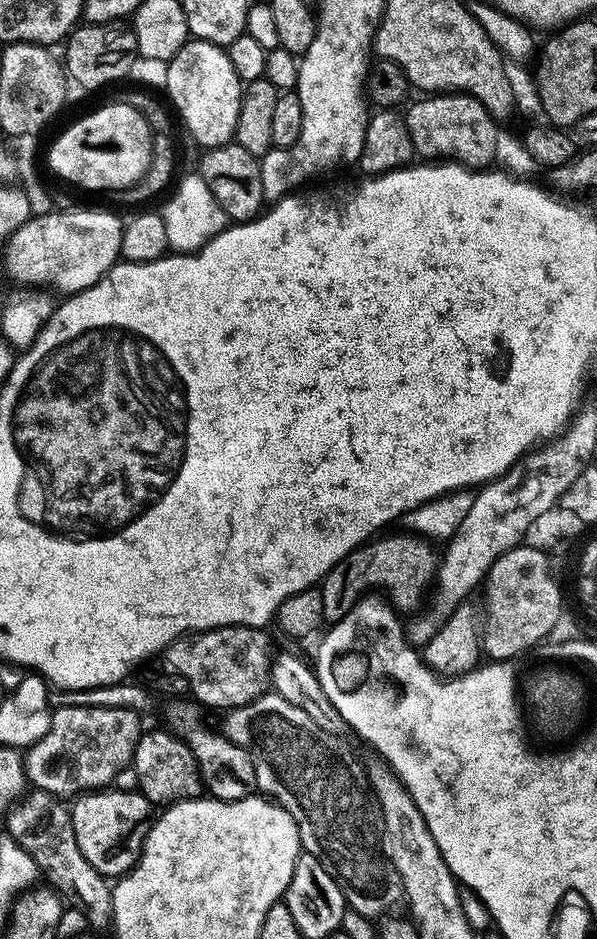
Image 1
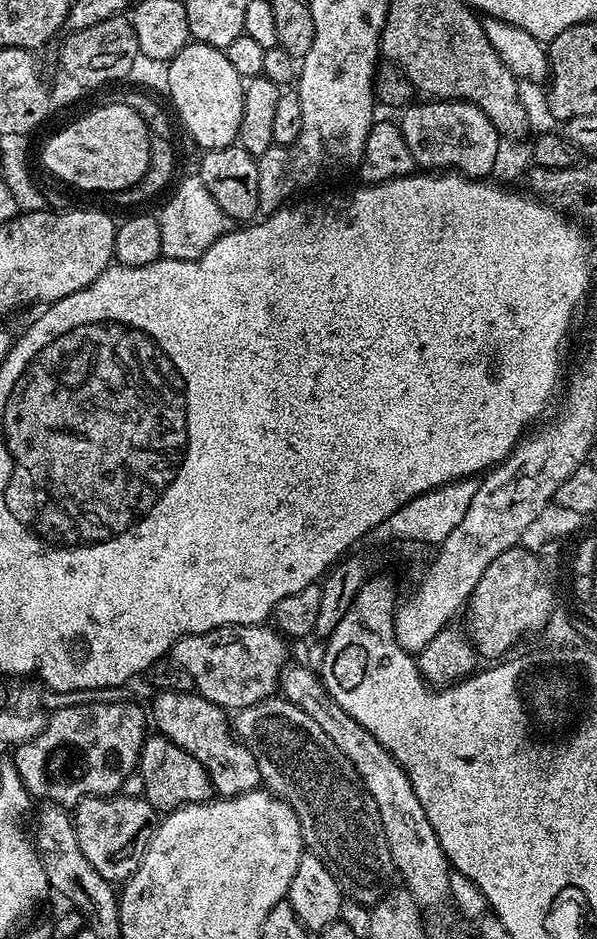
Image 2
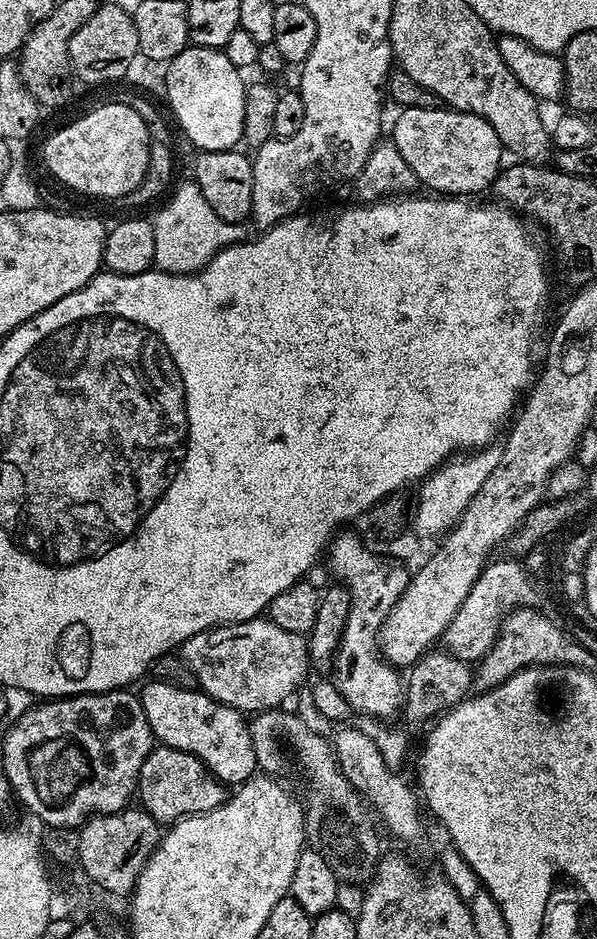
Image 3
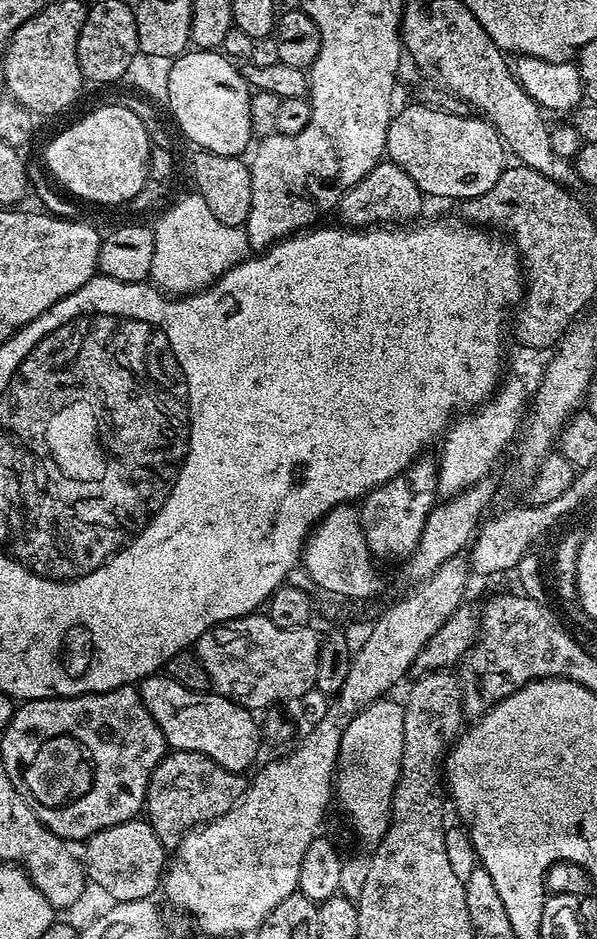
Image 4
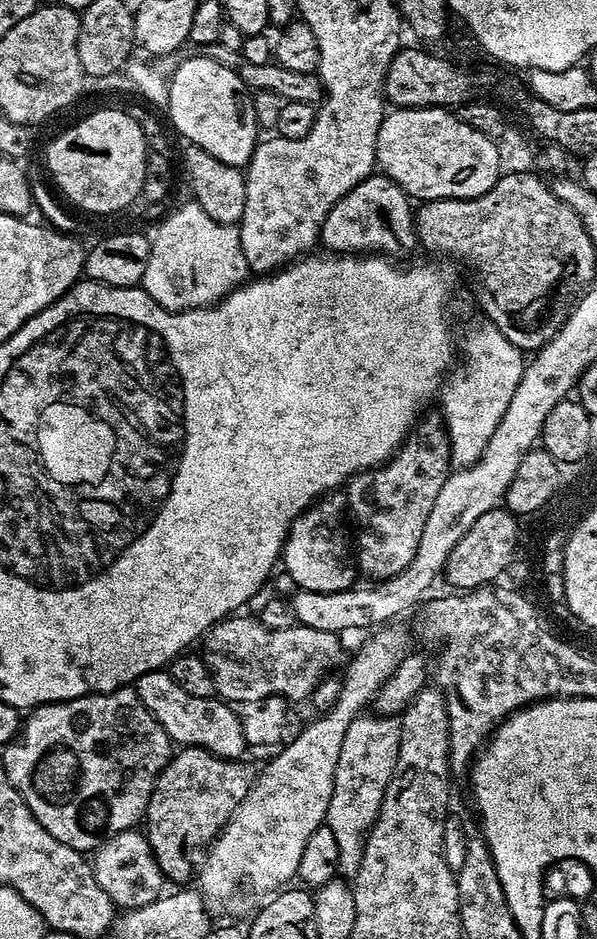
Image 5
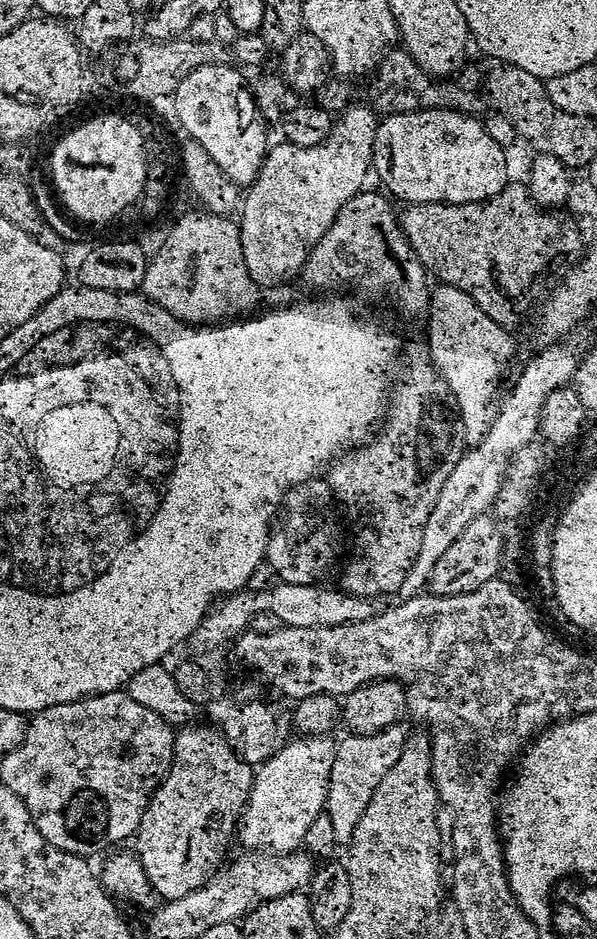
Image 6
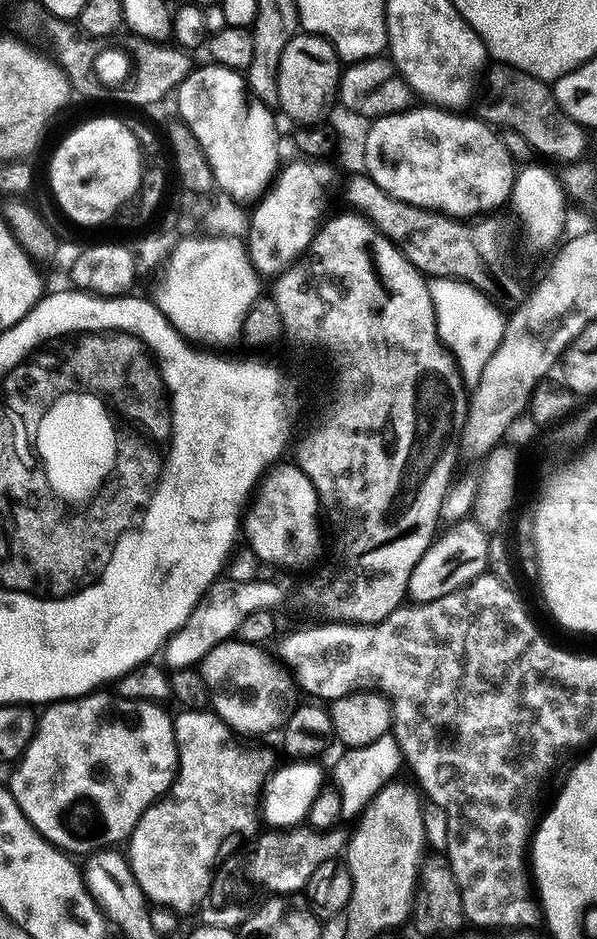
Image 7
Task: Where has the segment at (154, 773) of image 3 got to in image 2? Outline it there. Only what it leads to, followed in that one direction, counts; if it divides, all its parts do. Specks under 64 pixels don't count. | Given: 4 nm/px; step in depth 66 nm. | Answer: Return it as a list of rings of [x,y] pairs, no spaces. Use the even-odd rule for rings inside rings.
[[[152,734],[147,737],[140,751],[138,777],[144,787],[143,799],[149,800],[157,813],[167,814],[188,804],[206,804],[213,799],[214,789],[202,762],[194,754],[186,754],[182,746],[170,742],[166,737]]]

